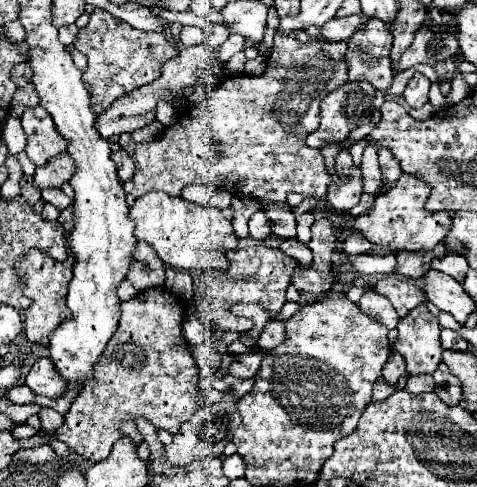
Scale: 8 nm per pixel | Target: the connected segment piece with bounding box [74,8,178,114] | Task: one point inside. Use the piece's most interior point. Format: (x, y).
(120, 58)

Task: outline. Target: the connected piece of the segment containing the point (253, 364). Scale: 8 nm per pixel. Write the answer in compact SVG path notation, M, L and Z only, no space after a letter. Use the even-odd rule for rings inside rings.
M252 350L252 352L244 352L244 354L234 354L232 356L232 364L228 368L228 374L240 380L252 378L256 376L260 362L264 358L264 350Z

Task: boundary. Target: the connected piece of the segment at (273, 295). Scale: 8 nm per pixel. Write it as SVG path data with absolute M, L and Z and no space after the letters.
M264 244L230 250L226 256L230 260L230 266L222 274L214 274L212 270L208 270L194 276L196 278L194 302L196 302L196 316L200 318L200 322L216 330L238 330L238 332L250 330L252 328L250 318L228 318L228 308L232 308L238 302L254 302L262 306L270 316L280 314L282 304L286 302L288 282L298 262L288 254L284 254L282 250Z

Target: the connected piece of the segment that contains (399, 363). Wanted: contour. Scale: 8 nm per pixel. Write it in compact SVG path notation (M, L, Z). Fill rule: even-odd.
M392 352L386 366L384 366L384 372L382 372L384 380L388 384L396 384L398 378L406 376L406 364L404 364L404 358L398 354L398 352Z

